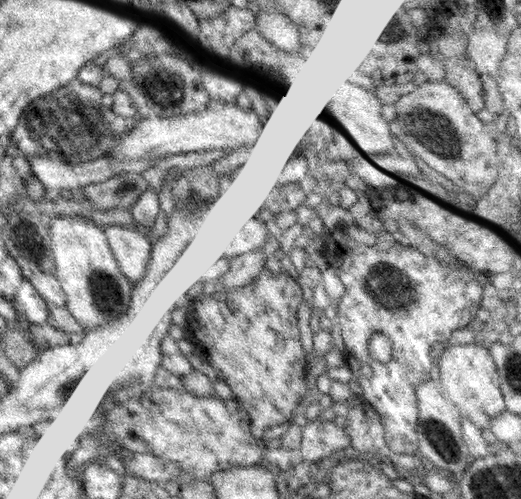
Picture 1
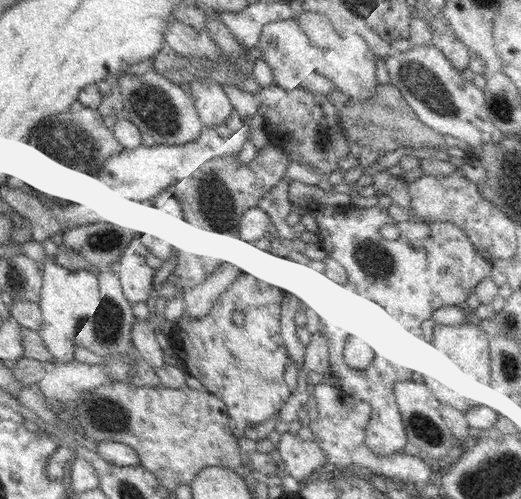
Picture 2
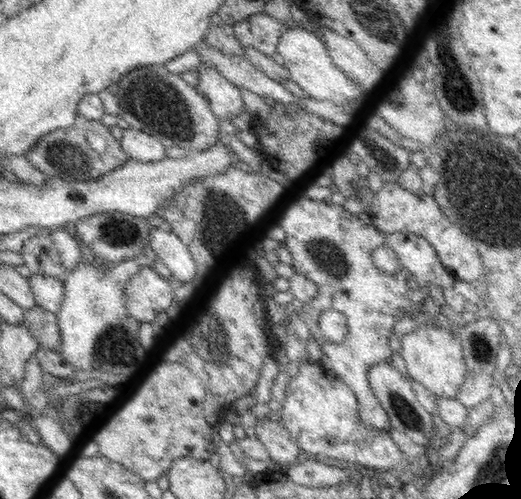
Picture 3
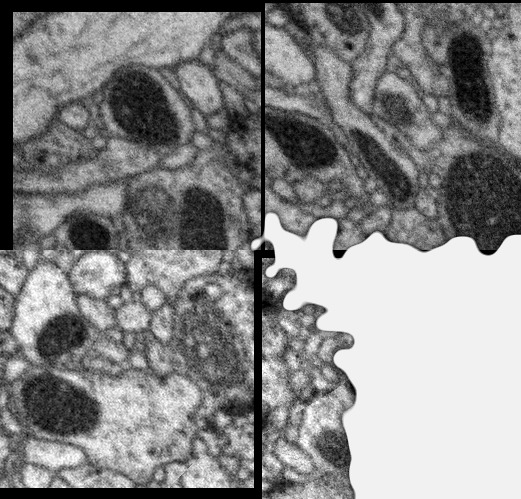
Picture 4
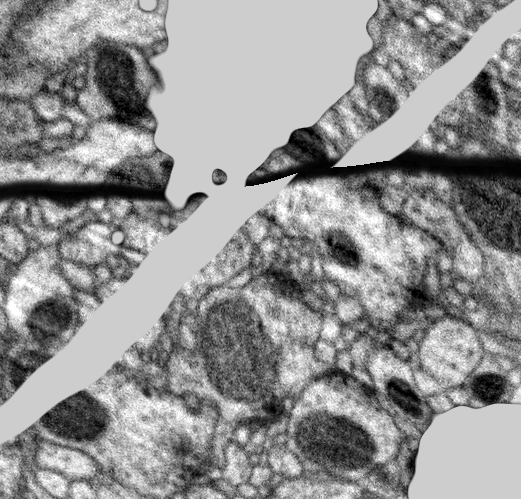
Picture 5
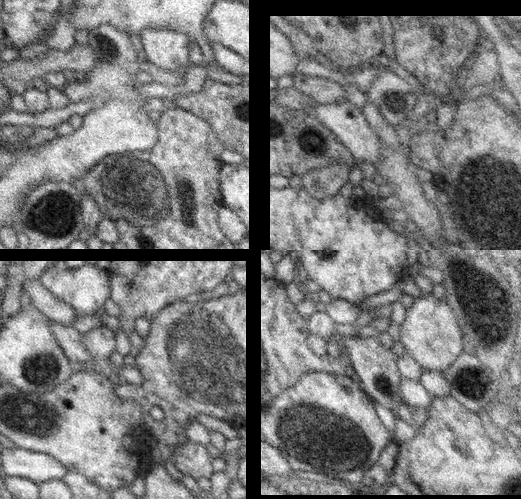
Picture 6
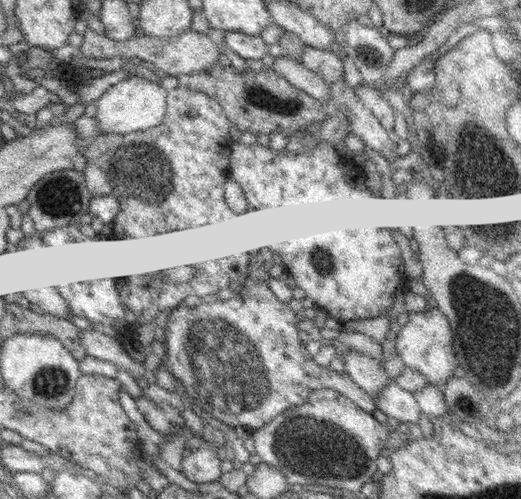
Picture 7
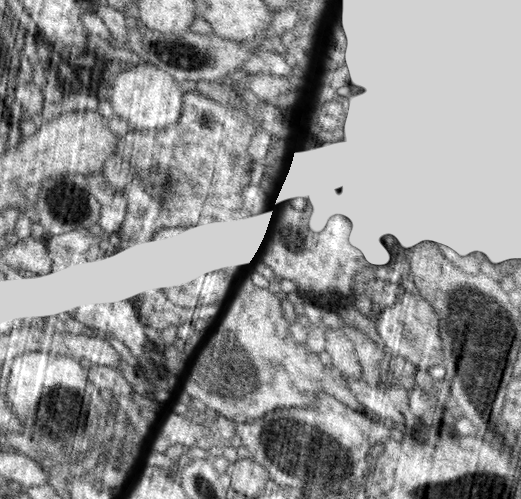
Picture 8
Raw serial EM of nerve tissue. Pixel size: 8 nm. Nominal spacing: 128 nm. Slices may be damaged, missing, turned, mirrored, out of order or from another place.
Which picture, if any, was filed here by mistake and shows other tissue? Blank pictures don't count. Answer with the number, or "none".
none

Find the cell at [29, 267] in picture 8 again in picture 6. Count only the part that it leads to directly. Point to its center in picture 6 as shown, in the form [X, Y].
[59, 312]

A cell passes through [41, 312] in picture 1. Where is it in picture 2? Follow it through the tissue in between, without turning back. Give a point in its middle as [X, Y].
[7, 342]

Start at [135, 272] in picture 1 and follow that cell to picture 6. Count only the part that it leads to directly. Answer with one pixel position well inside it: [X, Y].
[88, 288]

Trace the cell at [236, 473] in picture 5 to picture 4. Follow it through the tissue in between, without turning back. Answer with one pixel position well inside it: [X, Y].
[240, 444]

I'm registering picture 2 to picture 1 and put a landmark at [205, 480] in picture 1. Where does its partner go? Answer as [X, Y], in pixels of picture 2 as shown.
[190, 473]

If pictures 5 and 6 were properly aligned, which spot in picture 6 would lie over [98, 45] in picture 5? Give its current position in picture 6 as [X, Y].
[98, 41]

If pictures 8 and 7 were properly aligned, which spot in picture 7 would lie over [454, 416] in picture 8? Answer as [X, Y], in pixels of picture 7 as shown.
[462, 425]

